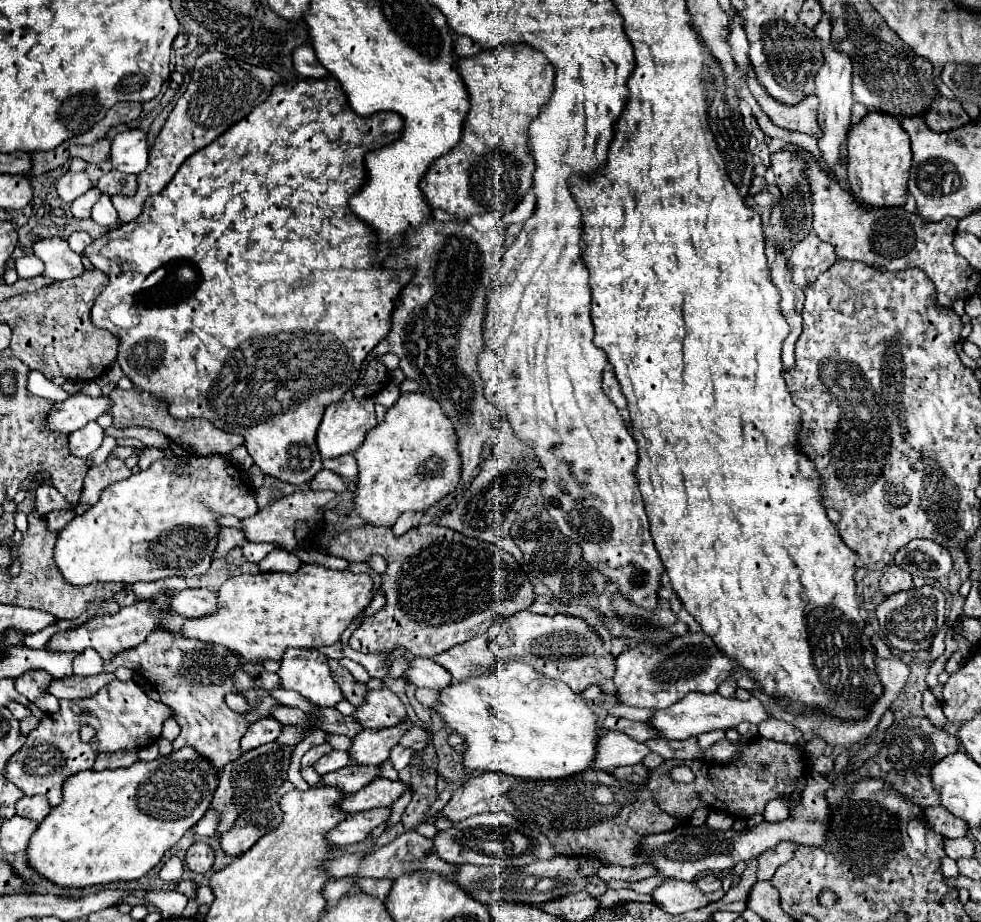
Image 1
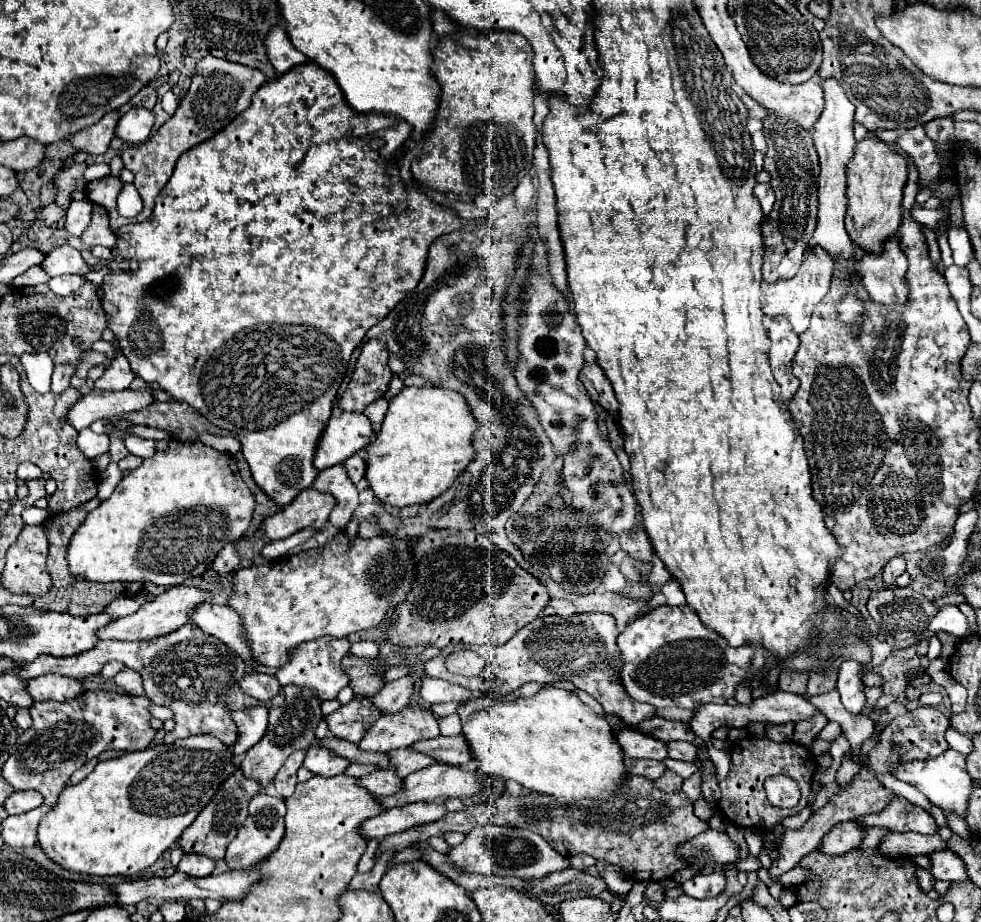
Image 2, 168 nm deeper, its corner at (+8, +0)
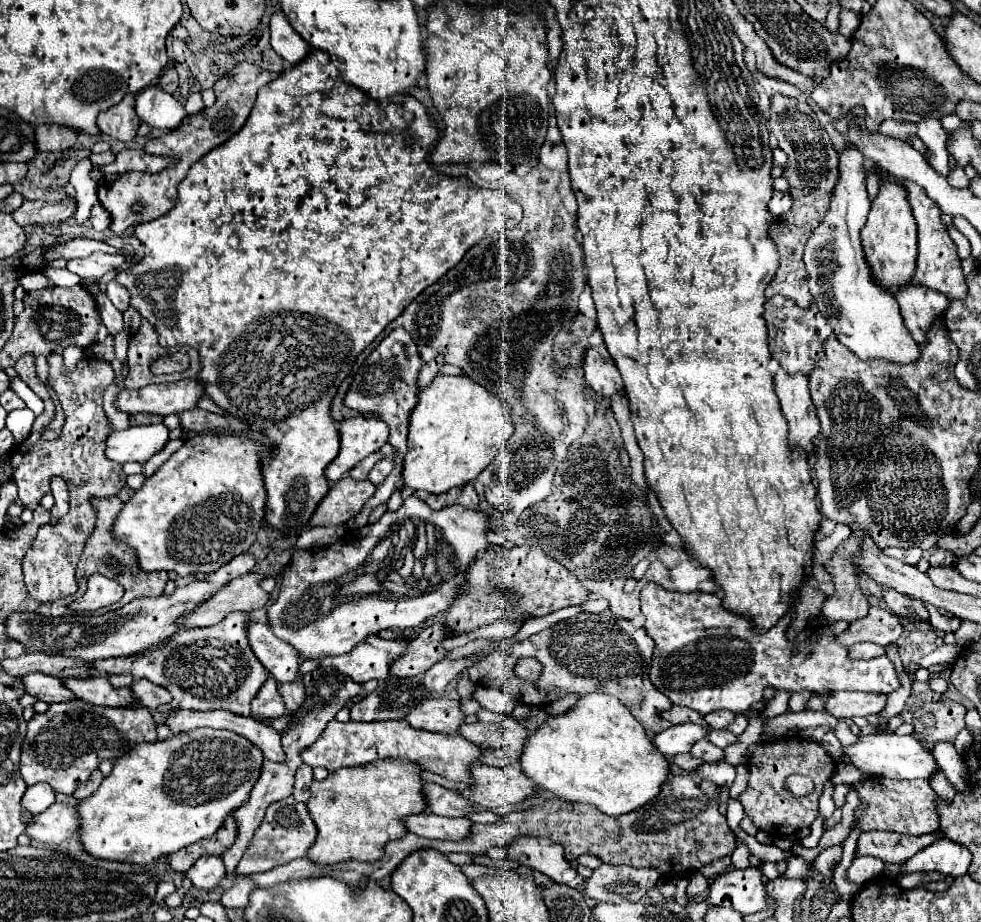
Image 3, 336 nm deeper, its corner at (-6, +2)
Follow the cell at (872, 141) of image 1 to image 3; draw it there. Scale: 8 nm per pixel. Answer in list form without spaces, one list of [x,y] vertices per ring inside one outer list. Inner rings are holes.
[[[891,180],[879,184],[879,196],[871,204],[867,224],[861,230],[861,244],[867,256],[867,266],[871,266],[873,278],[879,286],[897,292],[911,282],[917,260],[917,224],[907,202],[907,192],[901,184]]]

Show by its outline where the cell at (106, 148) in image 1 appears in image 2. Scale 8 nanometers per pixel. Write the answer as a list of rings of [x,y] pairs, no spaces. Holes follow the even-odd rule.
[[[109,112],[107,116],[103,116],[97,124],[83,128],[81,132],[77,132],[71,138],[71,146],[79,152],[87,152],[93,156],[105,154],[109,148],[109,142],[113,140],[113,130],[119,122],[119,112]]]

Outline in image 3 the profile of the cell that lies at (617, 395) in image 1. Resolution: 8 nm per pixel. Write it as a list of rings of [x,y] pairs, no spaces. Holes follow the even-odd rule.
[[[605,344],[597,346],[597,348],[587,348],[583,352],[581,358],[581,370],[583,370],[583,378],[585,382],[601,396],[609,398],[615,392],[619,392],[623,388],[619,370],[611,358],[611,354],[607,352]]]

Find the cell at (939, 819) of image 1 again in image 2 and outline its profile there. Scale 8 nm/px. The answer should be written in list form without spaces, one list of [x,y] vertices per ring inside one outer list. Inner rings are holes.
[[[895,798],[877,814],[857,818],[865,826],[885,826],[891,832],[919,832],[919,834],[937,834],[937,824],[929,812],[907,802],[905,798]]]

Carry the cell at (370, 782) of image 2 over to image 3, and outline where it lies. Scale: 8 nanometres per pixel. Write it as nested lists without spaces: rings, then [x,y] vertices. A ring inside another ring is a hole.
[[[423,784],[429,812],[439,816],[469,816],[475,812],[473,804],[455,790],[447,790],[437,784]]]

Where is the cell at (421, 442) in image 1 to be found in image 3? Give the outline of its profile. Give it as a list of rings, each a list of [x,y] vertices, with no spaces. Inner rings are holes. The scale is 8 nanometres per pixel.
[[[439,374],[431,386],[423,388],[419,394],[419,404],[411,414],[409,424],[409,438],[407,446],[409,452],[403,462],[403,482],[407,488],[425,490],[429,494],[443,494],[455,486],[463,486],[475,480],[481,470],[495,458],[497,450],[511,438],[513,434],[513,420],[511,420],[511,406],[503,402],[497,394],[491,394],[485,386],[473,382],[465,376],[443,376]]]

